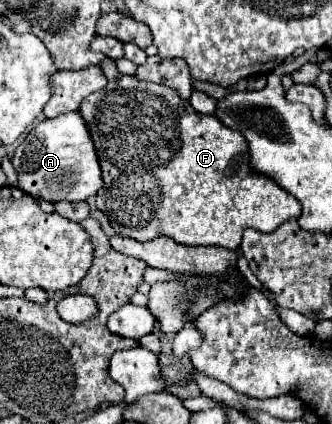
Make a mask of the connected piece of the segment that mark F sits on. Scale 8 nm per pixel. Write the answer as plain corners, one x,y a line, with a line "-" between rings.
104,59
100,63
100,67
104,69
104,75
108,79
106,89
92,93
90,97
86,97
86,101
82,101
80,113
84,117
84,121
88,123
90,135
94,139
96,151
98,151
98,159
102,165
102,177
104,177
104,187
96,193
96,207
110,219
110,225
114,227
114,231
122,237
130,237
136,241
150,241
156,237
170,237
182,245
218,245
224,249
238,249
240,241
242,241
242,233
246,229
256,229
256,231
274,231
278,225
282,225
284,221
290,219
298,219
300,217
300,203
288,193
284,191
278,183
274,183
270,177
256,173
250,169
250,149
248,149
248,141
244,139
244,135
236,129
226,127
222,121
218,121
218,117
208,117
198,113
188,101
184,101
174,89
166,87
166,85
156,85
156,83
148,83
148,81
140,81
136,77
130,75
122,75
118,73
116,65
112,59

